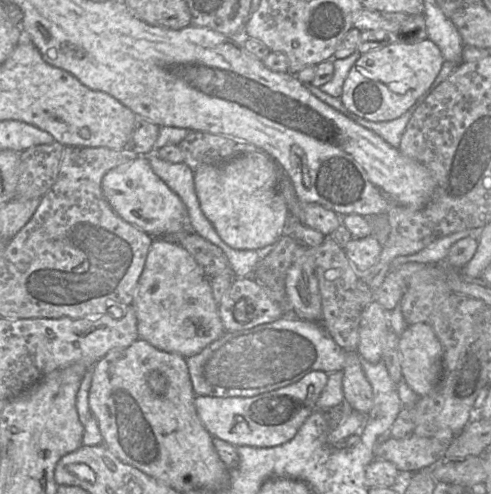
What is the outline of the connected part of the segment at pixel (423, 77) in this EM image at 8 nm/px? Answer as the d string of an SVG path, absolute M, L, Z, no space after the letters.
M428 38L418 43L394 43L362 54L350 69L340 100L347 110L372 122L390 121L406 113L430 88L445 59L440 49Z

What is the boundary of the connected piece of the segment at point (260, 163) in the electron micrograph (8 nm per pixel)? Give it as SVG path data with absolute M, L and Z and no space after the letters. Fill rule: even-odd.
M259 149L194 171L194 186L200 208L230 247L243 250L272 248L284 235L288 208L279 191L279 175L276 162Z

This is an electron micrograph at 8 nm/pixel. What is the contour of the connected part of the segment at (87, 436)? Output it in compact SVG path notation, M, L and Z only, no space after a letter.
M88 370L81 381L76 396L76 408L79 419L84 427L83 445L95 446L103 444L98 422L89 408L89 390L92 380L92 371Z

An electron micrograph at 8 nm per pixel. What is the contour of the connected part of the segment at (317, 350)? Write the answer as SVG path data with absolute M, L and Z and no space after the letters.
M283 316L274 322L240 331L226 331L200 353L187 358L196 395L253 397L293 384L311 371L326 373L344 367L346 351L327 333L320 322Z

